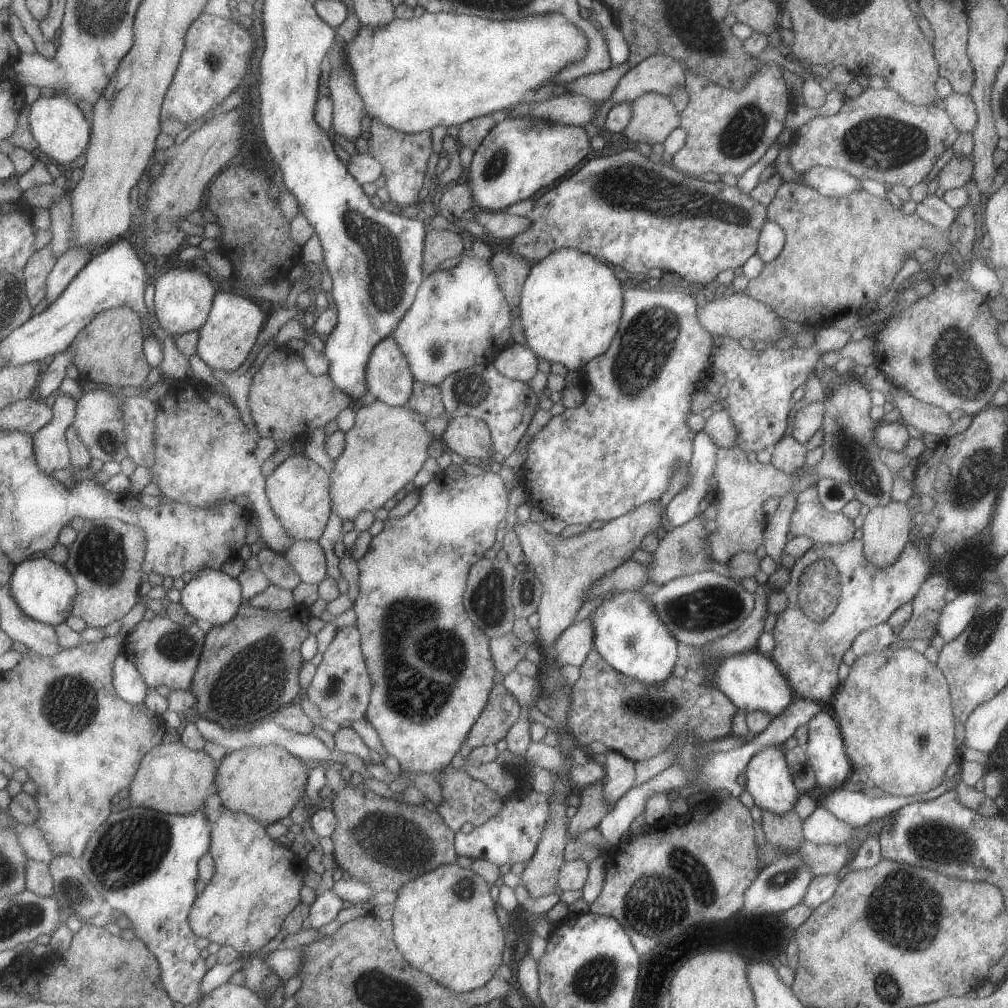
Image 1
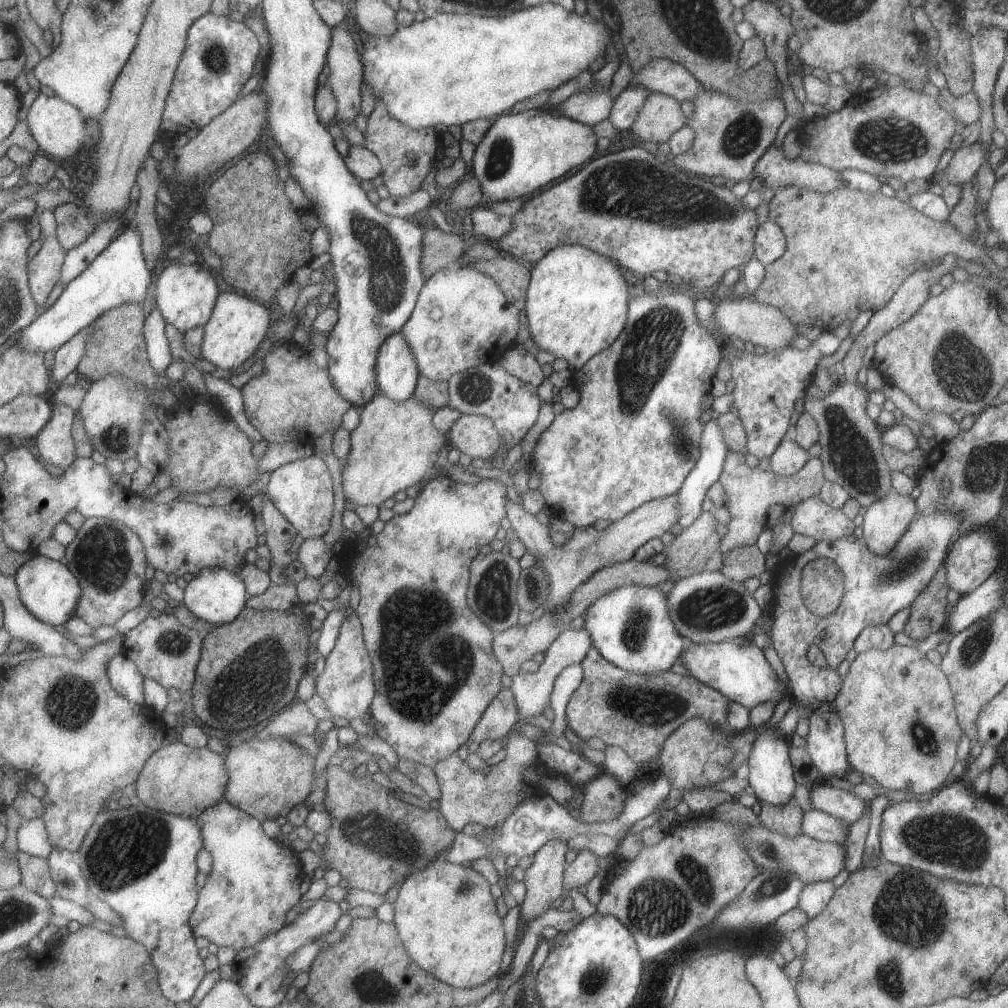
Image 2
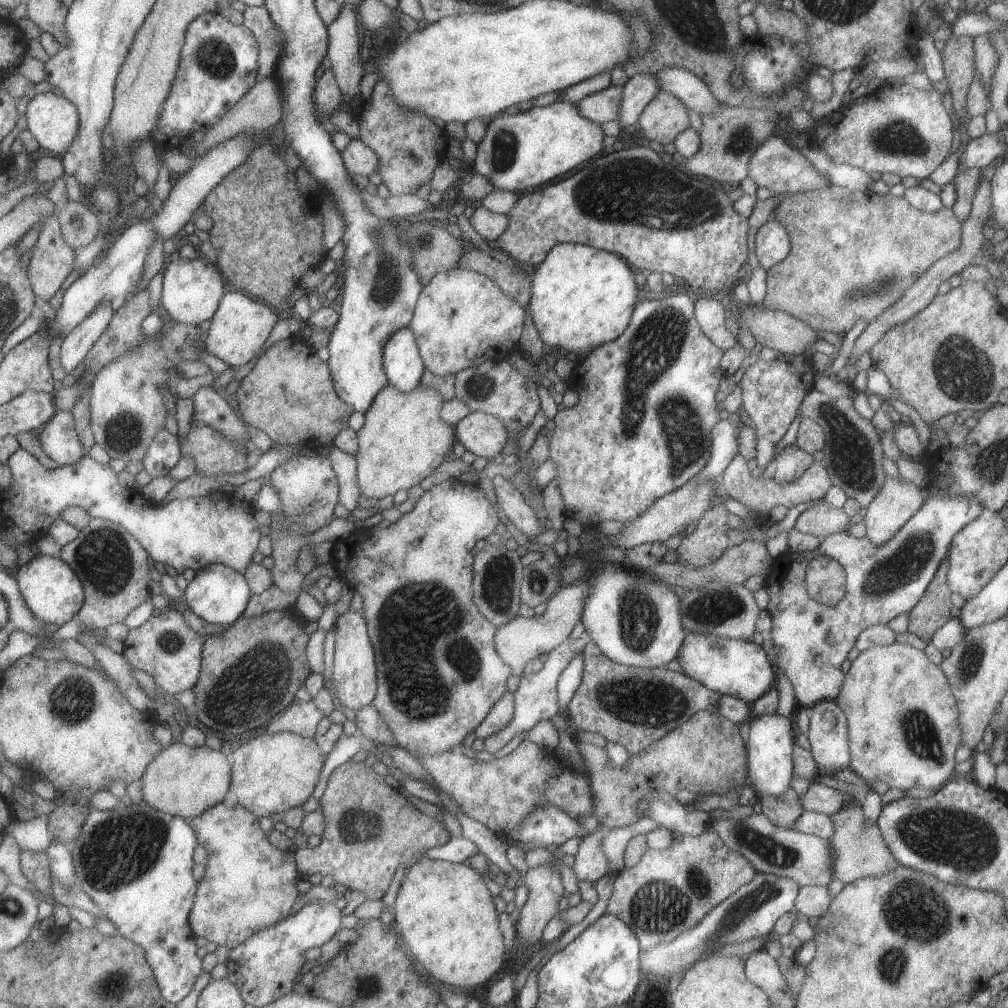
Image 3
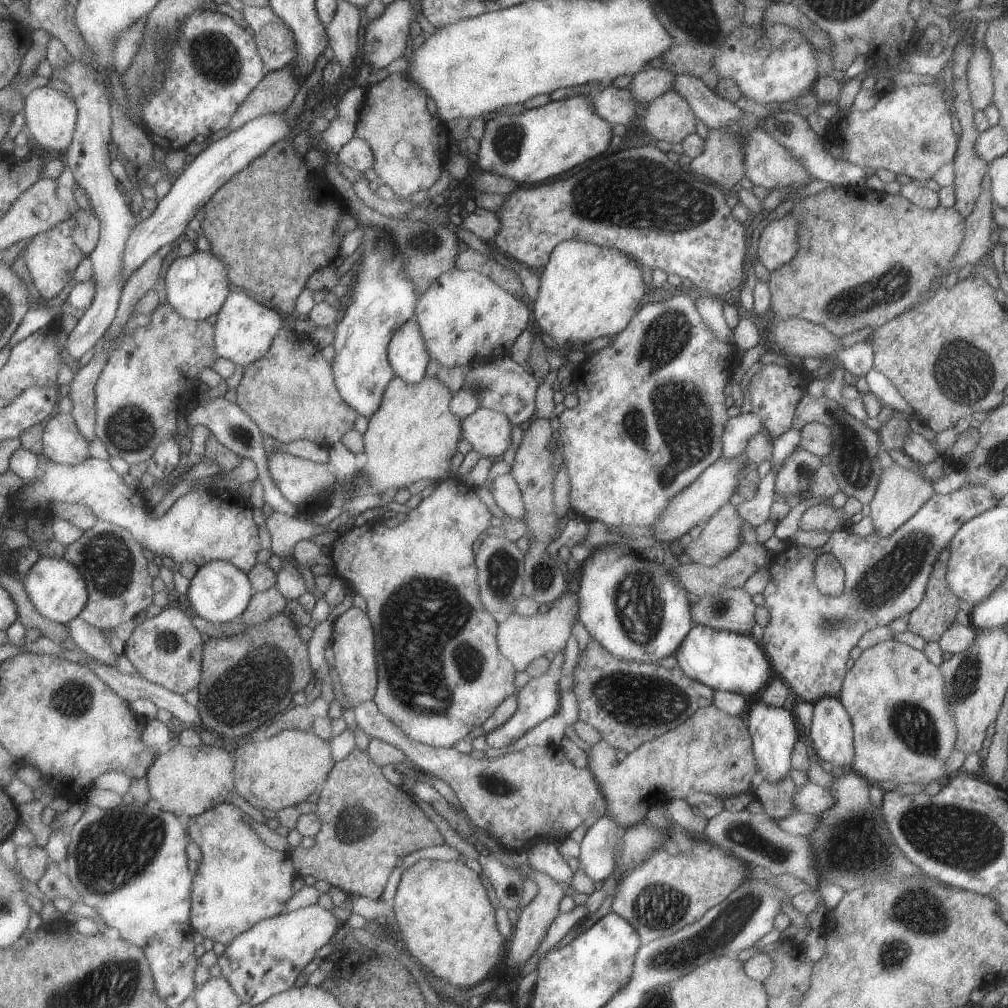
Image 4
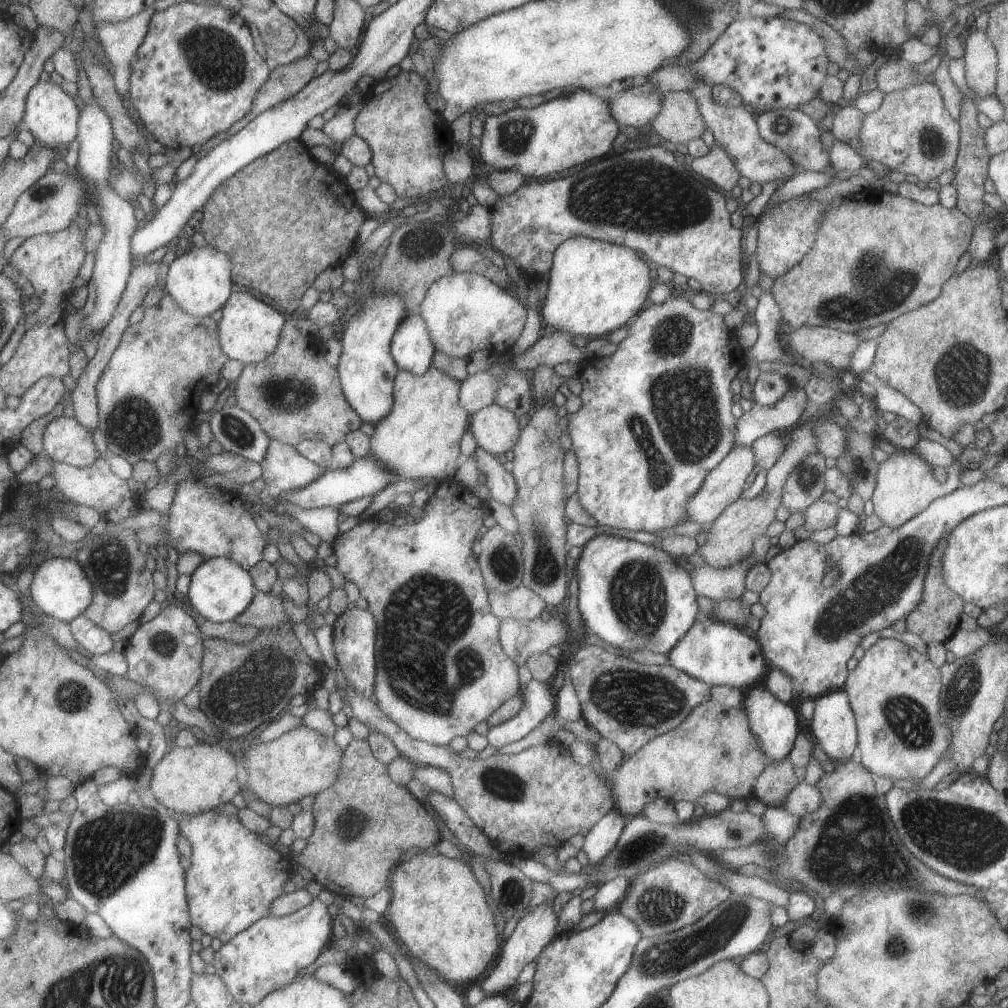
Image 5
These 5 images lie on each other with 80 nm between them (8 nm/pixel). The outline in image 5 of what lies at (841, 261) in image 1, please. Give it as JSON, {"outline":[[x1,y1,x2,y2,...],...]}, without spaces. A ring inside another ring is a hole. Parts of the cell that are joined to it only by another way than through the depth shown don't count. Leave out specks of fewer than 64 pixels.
{"outline":[[866,189,857,196,843,198,841,203,832,205,826,213,826,219,817,229,816,239,809,252,797,263,794,264,785,274,773,278,773,285,770,290,777,306,780,308,782,320,785,327,798,329,799,327,827,327,843,332,856,332,867,329,877,324,888,323,899,315,911,312,921,305,935,300,942,291,945,281,955,272,957,260,968,248,970,238,973,234,974,221,956,207,952,209,941,206,938,202,933,206,927,206,902,197,899,193,894,194,889,191]]}

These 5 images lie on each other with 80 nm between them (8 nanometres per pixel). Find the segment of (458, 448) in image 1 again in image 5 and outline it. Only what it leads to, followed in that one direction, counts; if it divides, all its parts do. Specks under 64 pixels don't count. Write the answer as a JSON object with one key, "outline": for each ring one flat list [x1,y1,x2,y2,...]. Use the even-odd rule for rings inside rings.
{"outline":[[491,403,470,415,468,430,476,440,476,446,489,454,502,457,504,452,512,450,517,442,521,426,517,417,501,405]]}

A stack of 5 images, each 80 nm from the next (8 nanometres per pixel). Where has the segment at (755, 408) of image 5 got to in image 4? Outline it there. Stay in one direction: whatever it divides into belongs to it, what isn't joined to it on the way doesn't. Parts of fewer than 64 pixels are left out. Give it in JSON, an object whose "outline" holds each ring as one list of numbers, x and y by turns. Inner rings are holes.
{"outline":[[753,411,739,413,738,416,728,418,722,437,723,458,736,457,744,452,748,439,764,430,763,419]]}

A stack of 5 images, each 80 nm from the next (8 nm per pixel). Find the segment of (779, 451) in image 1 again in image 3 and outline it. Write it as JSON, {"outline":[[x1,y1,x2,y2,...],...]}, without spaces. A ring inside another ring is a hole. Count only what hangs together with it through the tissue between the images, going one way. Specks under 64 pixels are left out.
{"outline":[[793,443,785,446,773,460,774,480,777,484,787,484,797,480,813,463,811,454,797,448]]}

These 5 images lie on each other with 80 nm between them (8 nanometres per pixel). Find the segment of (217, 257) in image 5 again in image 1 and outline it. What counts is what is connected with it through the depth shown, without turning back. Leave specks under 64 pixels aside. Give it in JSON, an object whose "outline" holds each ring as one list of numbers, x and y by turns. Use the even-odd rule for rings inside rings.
{"outline":[[168,266,166,273,162,273,154,284,156,288,156,315,158,322,163,329,167,329,171,334,180,337,194,330,201,330,210,317,214,300,217,294,217,284,211,276,207,275,203,269,198,266,179,266,171,268]]}

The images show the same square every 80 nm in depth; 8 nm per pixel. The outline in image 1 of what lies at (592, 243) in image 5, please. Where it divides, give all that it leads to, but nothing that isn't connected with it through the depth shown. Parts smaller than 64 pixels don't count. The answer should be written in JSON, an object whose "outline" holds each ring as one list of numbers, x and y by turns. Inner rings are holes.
{"outline":[[573,248,557,249,530,264,520,292,520,321,526,338,525,346,537,358,563,364,567,371,579,373,593,357,607,350,617,332,622,315,623,288,607,262]]}

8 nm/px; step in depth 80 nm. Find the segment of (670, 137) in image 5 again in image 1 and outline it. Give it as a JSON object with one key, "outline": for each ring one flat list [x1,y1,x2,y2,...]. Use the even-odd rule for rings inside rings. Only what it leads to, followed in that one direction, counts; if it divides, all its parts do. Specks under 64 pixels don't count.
{"outline":[[646,92,631,104,632,113,622,134,633,142,662,144,667,135,679,127,679,112,668,96]]}

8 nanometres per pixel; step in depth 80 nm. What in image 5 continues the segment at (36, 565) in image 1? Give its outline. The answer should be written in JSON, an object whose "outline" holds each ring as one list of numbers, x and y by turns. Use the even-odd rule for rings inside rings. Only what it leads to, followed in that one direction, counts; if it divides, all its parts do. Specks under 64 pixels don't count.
{"outline":[[55,557,41,562,37,566,32,584,34,601,49,616,54,616,62,621,74,621,92,606,96,598,96,588,89,578,88,572,81,561,74,557]]}

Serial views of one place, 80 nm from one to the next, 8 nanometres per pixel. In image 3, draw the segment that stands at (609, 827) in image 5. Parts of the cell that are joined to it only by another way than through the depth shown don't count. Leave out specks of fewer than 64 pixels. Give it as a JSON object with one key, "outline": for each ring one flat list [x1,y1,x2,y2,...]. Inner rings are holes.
{"outline":[[595,828,580,838,581,842,579,842,579,849,575,854,575,862,571,866,571,872,575,874,577,883,595,884,604,874,610,872,607,860,601,852,601,840,608,831,607,828]]}

